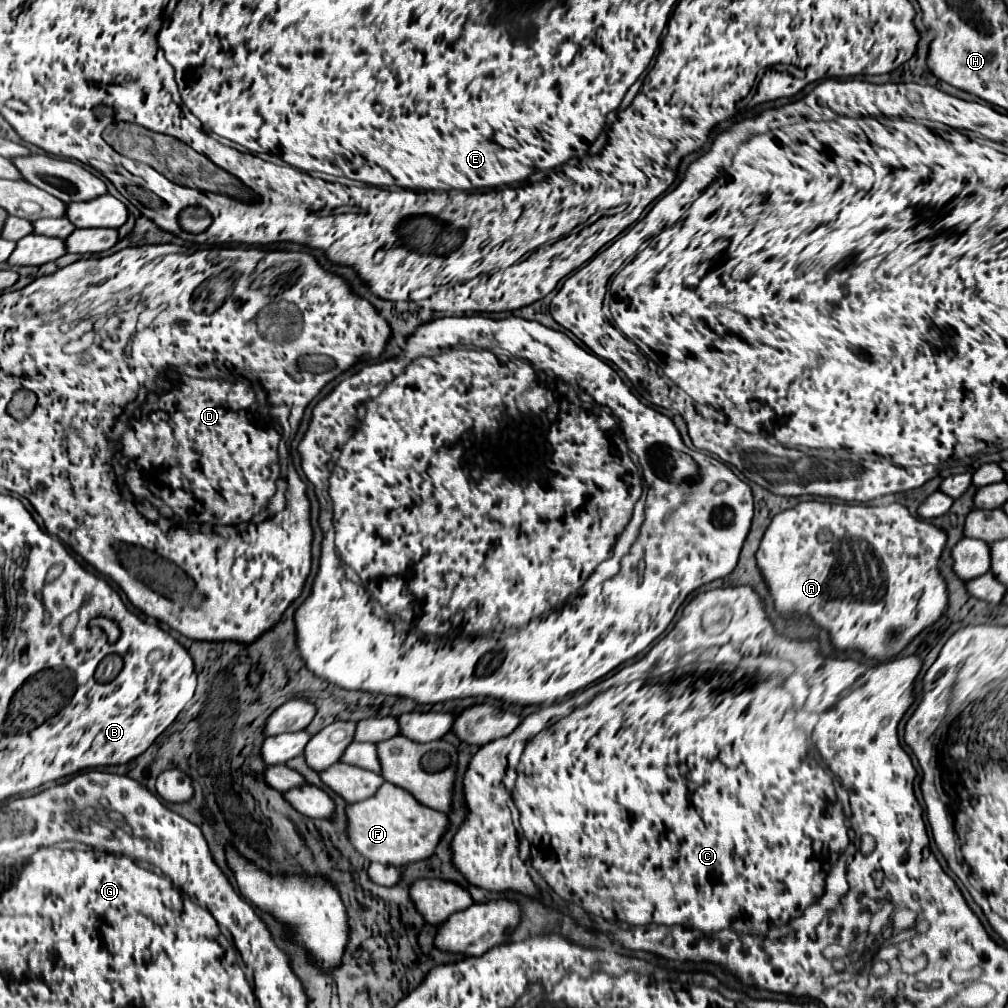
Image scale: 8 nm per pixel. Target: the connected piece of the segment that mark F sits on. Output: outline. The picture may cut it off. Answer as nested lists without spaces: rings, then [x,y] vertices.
[[[388,781],[378,789],[374,797],[348,805],[346,815],[350,843],[372,863],[388,863],[396,867],[432,857],[450,825],[446,813],[422,807],[414,795],[402,791],[402,787],[394,787]]]

